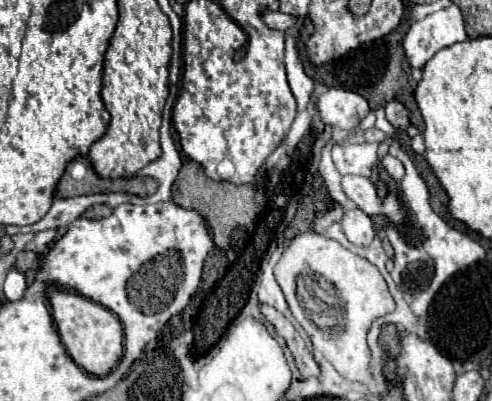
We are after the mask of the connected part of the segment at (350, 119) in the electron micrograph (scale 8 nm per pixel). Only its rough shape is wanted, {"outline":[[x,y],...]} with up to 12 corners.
{"outline":[[332,87],[318,97],[324,123],[354,129],[370,105]]}

